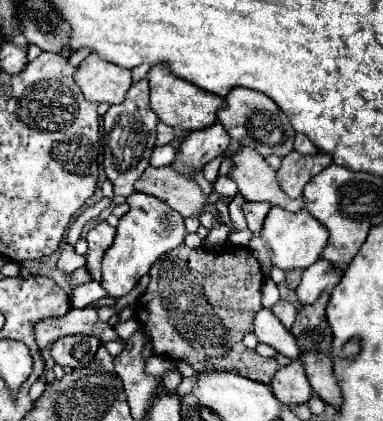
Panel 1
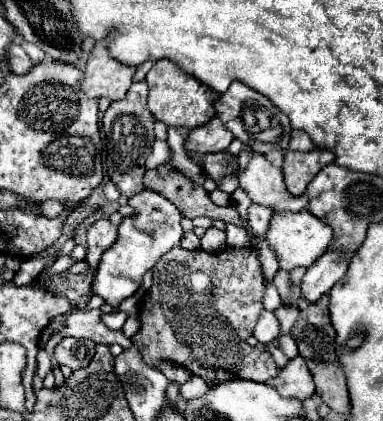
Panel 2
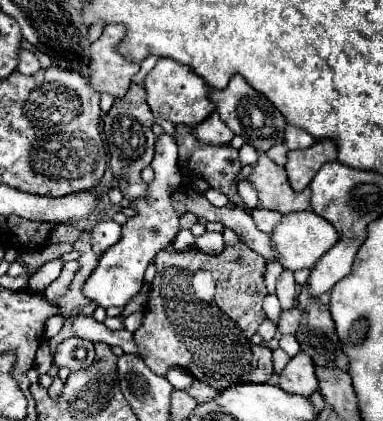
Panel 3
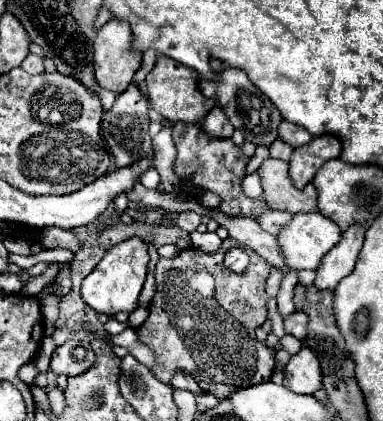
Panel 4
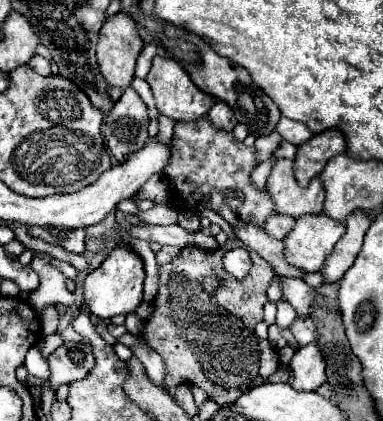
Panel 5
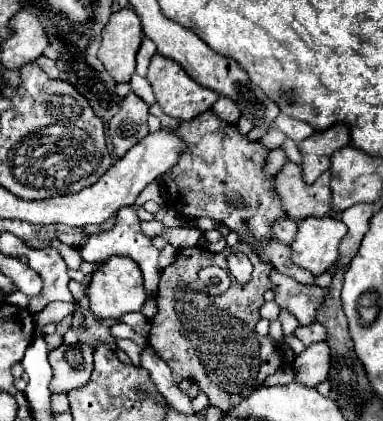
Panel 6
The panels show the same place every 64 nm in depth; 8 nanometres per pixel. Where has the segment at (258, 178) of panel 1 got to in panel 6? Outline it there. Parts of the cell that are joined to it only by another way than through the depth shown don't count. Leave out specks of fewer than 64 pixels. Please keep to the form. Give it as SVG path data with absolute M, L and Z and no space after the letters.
M286 162L276 174L276 190L288 216L296 222L308 216L326 216L332 208L330 180L332 174L324 172L314 184L306 184L302 178L302 168L294 162Z

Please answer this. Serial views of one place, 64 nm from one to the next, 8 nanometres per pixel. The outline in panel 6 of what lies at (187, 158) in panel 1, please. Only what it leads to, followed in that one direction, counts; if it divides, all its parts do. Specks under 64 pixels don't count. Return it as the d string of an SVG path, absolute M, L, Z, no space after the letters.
M220 96L218 102L212 106L212 112L216 112L224 122L236 124L240 118L240 108L236 104L236 100L228 98L228 96Z

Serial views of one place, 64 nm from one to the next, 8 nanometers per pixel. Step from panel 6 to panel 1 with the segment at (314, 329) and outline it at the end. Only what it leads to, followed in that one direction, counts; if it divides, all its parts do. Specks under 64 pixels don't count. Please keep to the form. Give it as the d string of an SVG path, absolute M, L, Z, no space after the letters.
M280 300L278 304L274 304L272 306L272 312L276 314L276 318L290 330L292 328L292 322L294 322L294 318L296 318L296 306L294 304L290 304L290 302L286 302L286 300Z

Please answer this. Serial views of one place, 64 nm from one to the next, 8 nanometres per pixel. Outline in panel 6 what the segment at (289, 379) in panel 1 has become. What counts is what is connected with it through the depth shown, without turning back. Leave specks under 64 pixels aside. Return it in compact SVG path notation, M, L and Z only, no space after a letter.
M316 342L308 346L300 356L294 360L294 370L296 370L296 380L308 386L316 386L328 378L330 372L330 344Z

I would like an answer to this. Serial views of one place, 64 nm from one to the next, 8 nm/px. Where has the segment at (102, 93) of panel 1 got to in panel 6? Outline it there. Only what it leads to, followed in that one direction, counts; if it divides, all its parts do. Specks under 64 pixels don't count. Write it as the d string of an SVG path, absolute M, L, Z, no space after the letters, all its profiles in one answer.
M122 8L104 26L98 50L104 68L116 82L128 82L134 74L134 58L142 42L142 22L132 8Z

